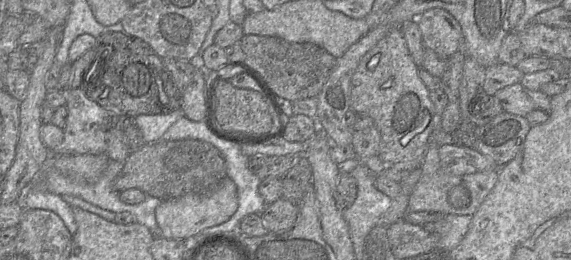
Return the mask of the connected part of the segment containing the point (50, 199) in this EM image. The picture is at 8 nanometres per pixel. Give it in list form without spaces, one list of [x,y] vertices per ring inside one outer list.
[[[30,186],[18,202],[24,210],[43,209],[54,212],[61,218],[72,236],[76,233],[77,224],[73,208],[63,196],[37,186]]]

